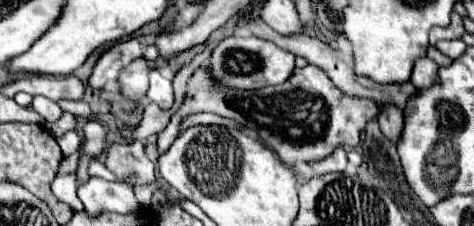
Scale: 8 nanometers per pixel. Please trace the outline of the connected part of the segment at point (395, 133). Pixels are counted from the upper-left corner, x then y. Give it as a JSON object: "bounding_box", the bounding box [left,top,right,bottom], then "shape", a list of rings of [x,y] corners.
{"bounding_box":[379,106,405,144],"shape":[[[383,106],[381,114],[379,114],[379,126],[381,126],[381,132],[393,142],[397,144],[401,140],[401,134],[403,134],[403,124],[405,124],[405,114],[403,110],[399,110],[397,106]]]}

